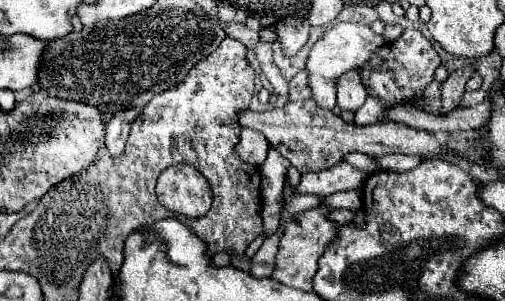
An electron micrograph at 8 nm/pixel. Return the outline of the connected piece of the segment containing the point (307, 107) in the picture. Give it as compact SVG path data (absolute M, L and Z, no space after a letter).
M314 100L310 102L288 102L284 108L272 108L268 112L242 110L238 114L238 126L252 128L262 132L268 142L300 172L320 172L338 162L342 162L344 154L362 152L368 156L384 156L384 154L444 154L444 144L422 130L414 130L406 124L398 122L380 122L358 126L354 122L344 122L340 116L330 110L318 106Z

